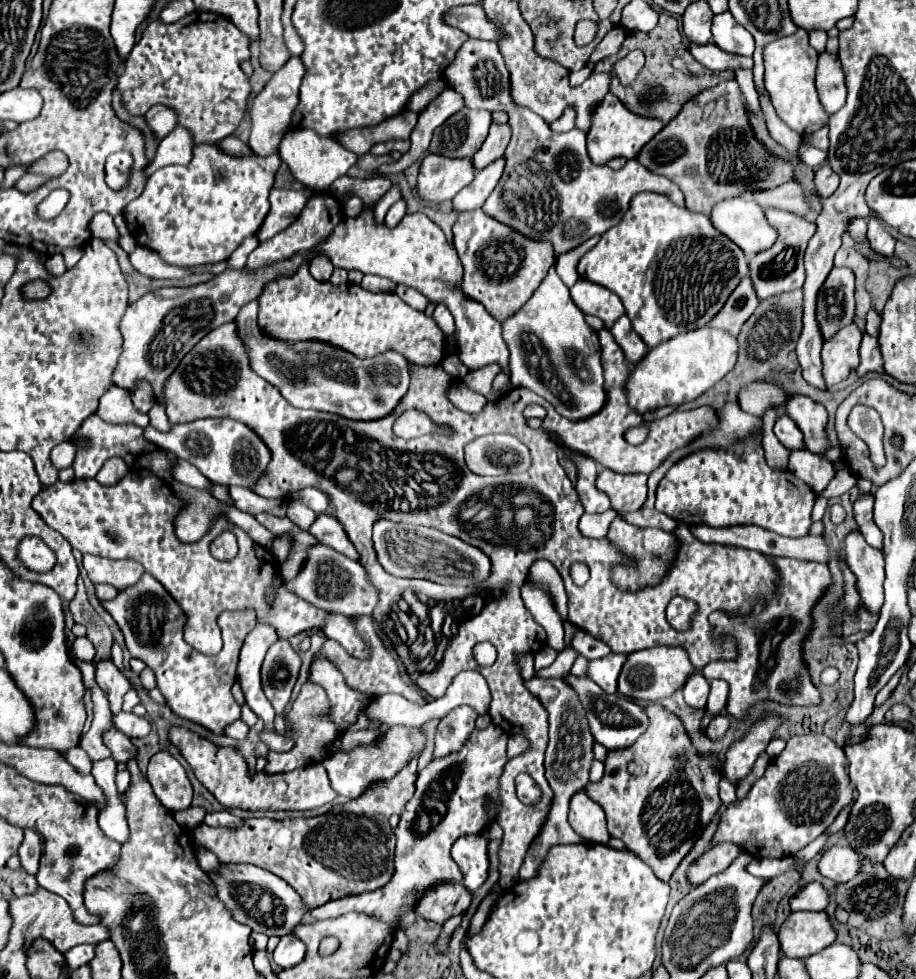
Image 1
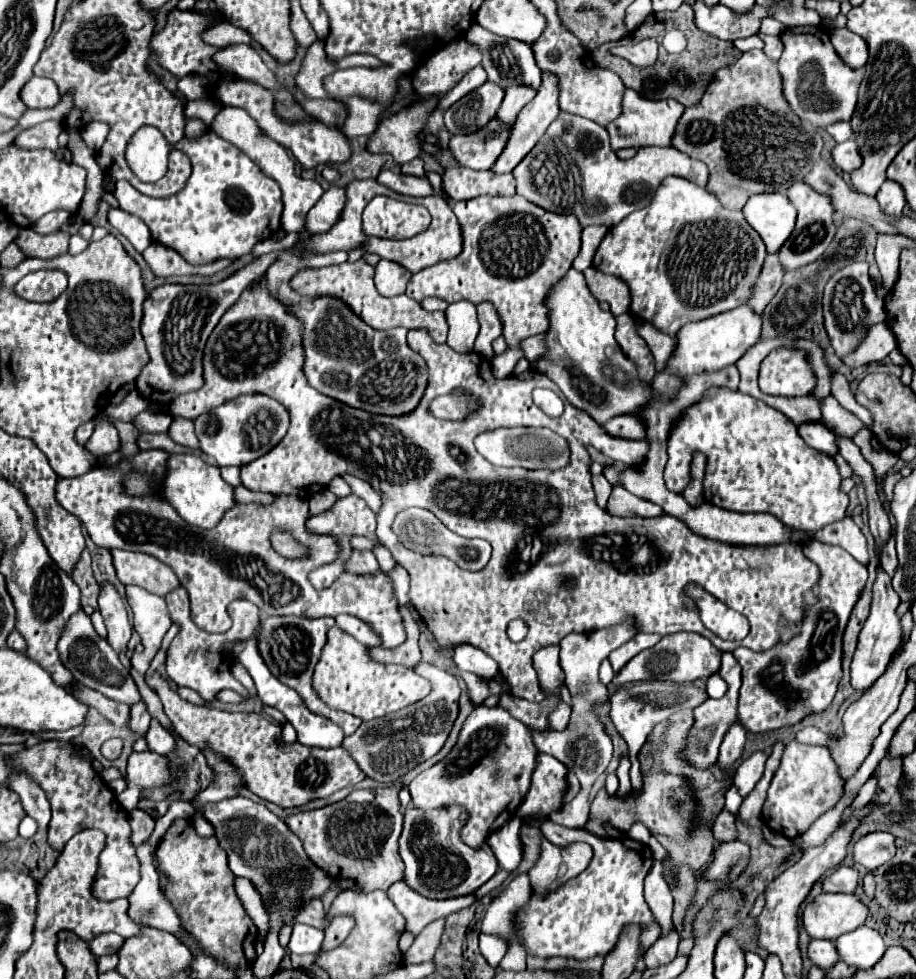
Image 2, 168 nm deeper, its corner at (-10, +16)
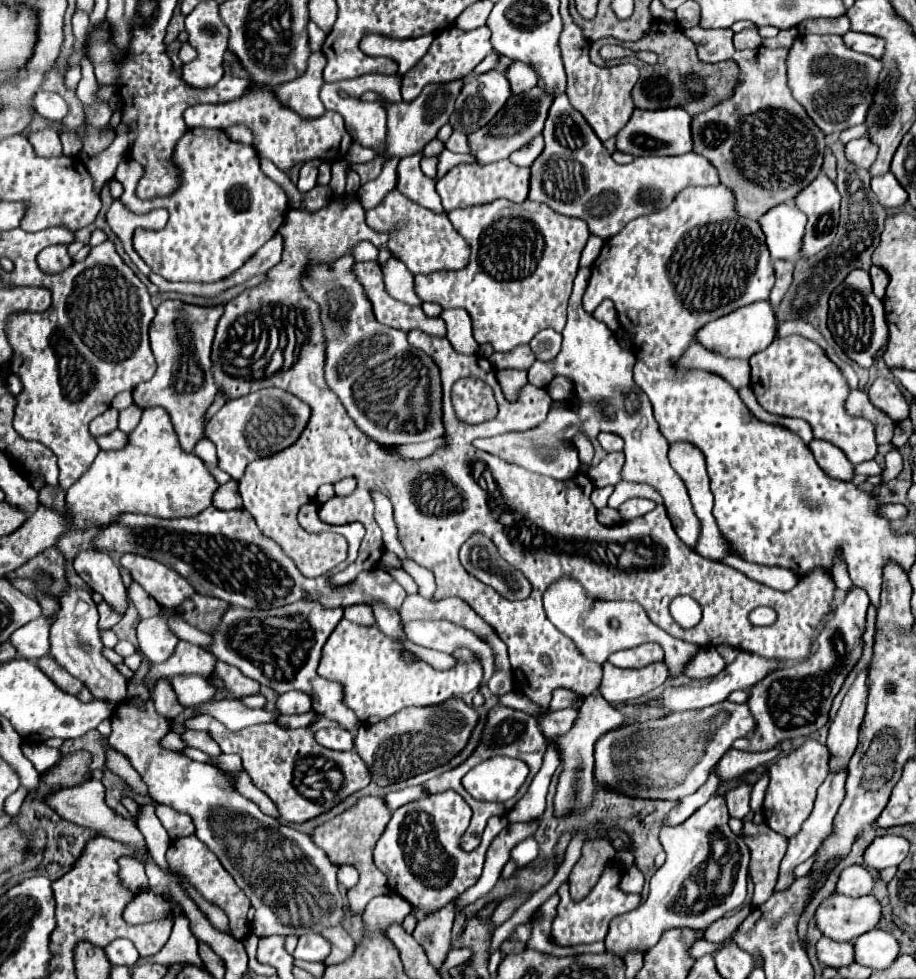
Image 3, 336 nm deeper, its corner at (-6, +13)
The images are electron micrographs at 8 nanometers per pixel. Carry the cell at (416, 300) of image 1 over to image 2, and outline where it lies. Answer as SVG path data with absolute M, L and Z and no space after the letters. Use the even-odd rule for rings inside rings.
M518 194L516 196L480 196L472 200L462 200L462 202L454 202L452 210L462 228L462 238L464 238L462 254L458 254L458 258L454 260L446 260L442 264L434 264L426 270L420 270L418 274L412 274L406 294L414 300L438 296L450 304L458 300L468 300L472 304L490 302L496 308L498 318L502 320L502 336L506 338L506 344L508 344L506 352L498 354L492 360L492 372L496 378L504 378L504 376L510 376L518 360L524 358L520 342L528 336L544 332L550 326L546 296L550 288L554 288L554 284L570 270L574 258L578 256L580 244L582 244L582 226L578 224L578 218L574 214L564 216L564 214L548 212Z

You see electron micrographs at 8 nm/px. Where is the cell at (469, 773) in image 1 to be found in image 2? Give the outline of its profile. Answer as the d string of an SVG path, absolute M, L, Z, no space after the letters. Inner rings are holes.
M482 704L464 722L452 752L412 780L408 788L414 806L420 810L434 810L450 804L464 806L470 818L462 828L462 840L472 848L480 848L490 832L502 828L502 824L516 816L530 788L538 754L540 750L534 746L530 730L520 720L514 720L514 716L500 706L488 708Z

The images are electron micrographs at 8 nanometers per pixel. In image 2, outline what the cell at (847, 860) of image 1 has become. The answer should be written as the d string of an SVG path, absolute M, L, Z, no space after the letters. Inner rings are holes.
M872 832L854 844L854 862L876 870L896 852L896 836L890 832Z

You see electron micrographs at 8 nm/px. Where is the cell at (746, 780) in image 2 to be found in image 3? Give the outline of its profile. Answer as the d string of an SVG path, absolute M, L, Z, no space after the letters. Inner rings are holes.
M738 783L738 787L730 789L724 797L726 797L726 803L728 803L728 811L732 817L738 817L742 819L750 807L748 807L748 801L750 801L750 793L752 793L752 785L748 783Z

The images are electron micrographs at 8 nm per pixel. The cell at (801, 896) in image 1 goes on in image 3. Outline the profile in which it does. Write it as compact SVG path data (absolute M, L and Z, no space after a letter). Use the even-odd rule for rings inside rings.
M852 865L840 873L836 893L848 895L848 897L862 897L872 891L872 875L862 865Z

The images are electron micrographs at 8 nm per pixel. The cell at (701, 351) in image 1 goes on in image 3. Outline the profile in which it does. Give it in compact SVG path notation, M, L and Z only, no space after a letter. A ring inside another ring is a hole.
M758 301L752 305L746 305L726 317L720 317L716 321L706 323L702 329L698 329L698 335L694 337L696 343L706 347L708 351L728 357L728 359L750 359L754 353L766 349L776 337L776 317L774 309L768 305L768 301Z

